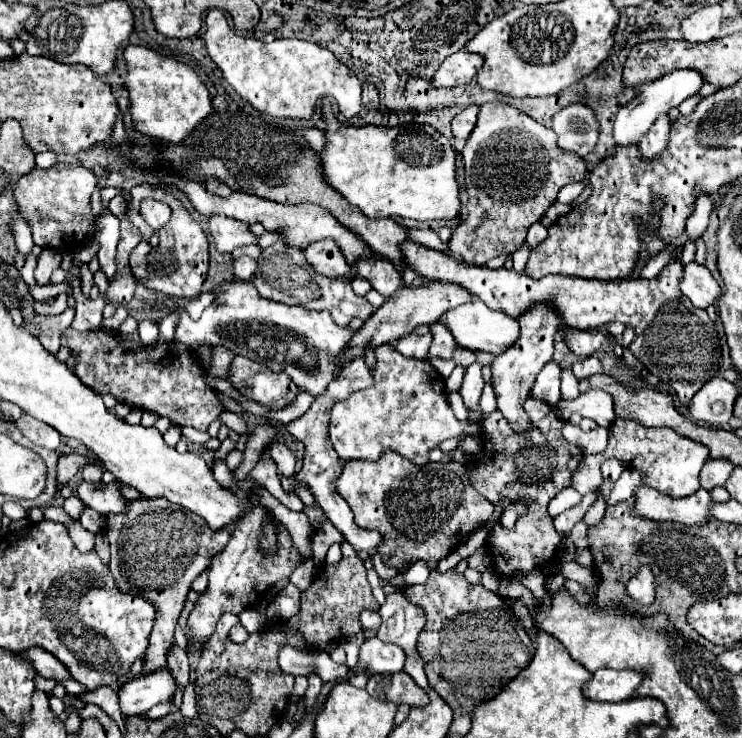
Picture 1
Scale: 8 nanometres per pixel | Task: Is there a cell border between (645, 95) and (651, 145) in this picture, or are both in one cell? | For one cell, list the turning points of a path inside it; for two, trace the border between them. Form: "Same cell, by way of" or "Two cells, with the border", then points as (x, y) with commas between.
Two cells, with the border (638, 145), (648, 133), (648, 130), (654, 125), (654, 122), (662, 114), (667, 113)

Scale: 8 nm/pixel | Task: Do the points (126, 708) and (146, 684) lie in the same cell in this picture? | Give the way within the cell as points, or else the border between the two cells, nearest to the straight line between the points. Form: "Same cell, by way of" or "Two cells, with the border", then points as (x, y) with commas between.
Same cell, by way of (133, 691)

